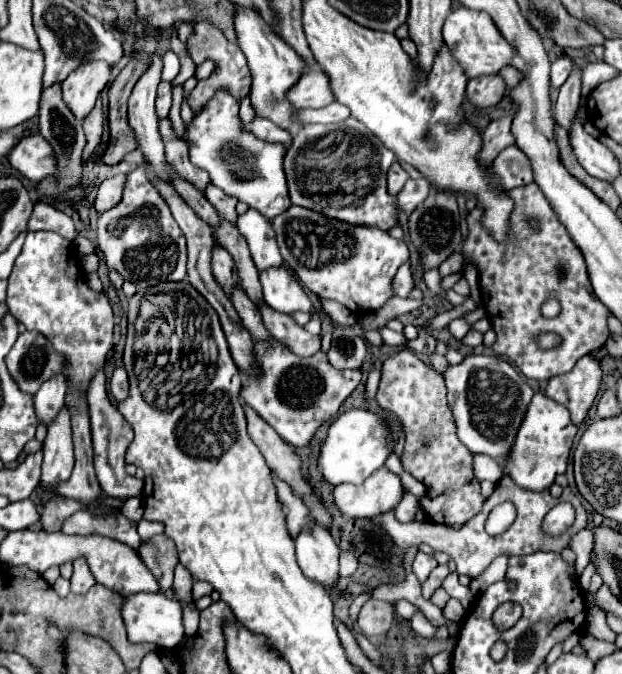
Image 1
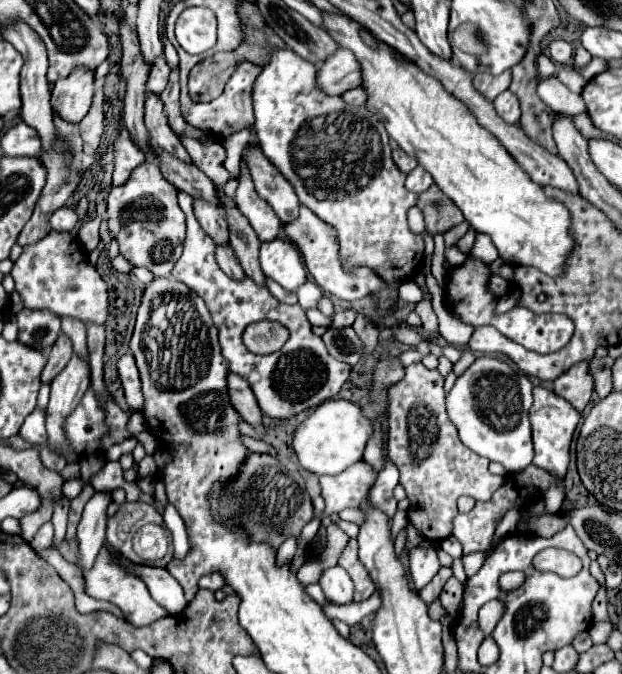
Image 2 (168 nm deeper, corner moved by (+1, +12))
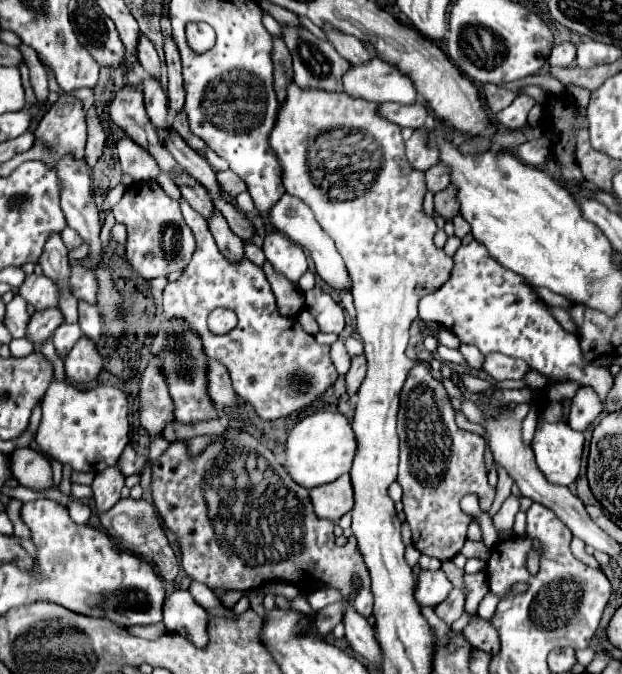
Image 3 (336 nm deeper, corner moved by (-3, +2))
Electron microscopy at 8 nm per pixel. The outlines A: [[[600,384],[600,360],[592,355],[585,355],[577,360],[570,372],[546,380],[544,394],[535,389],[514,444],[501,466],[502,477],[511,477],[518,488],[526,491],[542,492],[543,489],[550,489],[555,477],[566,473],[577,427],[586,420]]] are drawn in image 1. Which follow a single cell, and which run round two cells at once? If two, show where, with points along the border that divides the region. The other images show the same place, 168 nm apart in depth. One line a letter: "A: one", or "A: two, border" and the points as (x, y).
A: two, border (543, 394), (561, 404), (569, 412), (570, 419), (577, 426)

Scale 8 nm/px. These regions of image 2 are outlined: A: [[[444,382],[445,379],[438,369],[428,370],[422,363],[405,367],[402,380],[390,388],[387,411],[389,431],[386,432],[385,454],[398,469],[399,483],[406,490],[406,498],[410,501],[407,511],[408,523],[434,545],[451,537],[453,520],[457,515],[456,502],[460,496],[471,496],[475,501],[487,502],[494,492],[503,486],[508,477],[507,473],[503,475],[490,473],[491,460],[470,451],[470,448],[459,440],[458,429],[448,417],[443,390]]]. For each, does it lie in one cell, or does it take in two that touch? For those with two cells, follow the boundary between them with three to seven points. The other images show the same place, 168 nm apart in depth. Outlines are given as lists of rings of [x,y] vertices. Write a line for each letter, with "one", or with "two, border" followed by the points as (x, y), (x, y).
A: one

